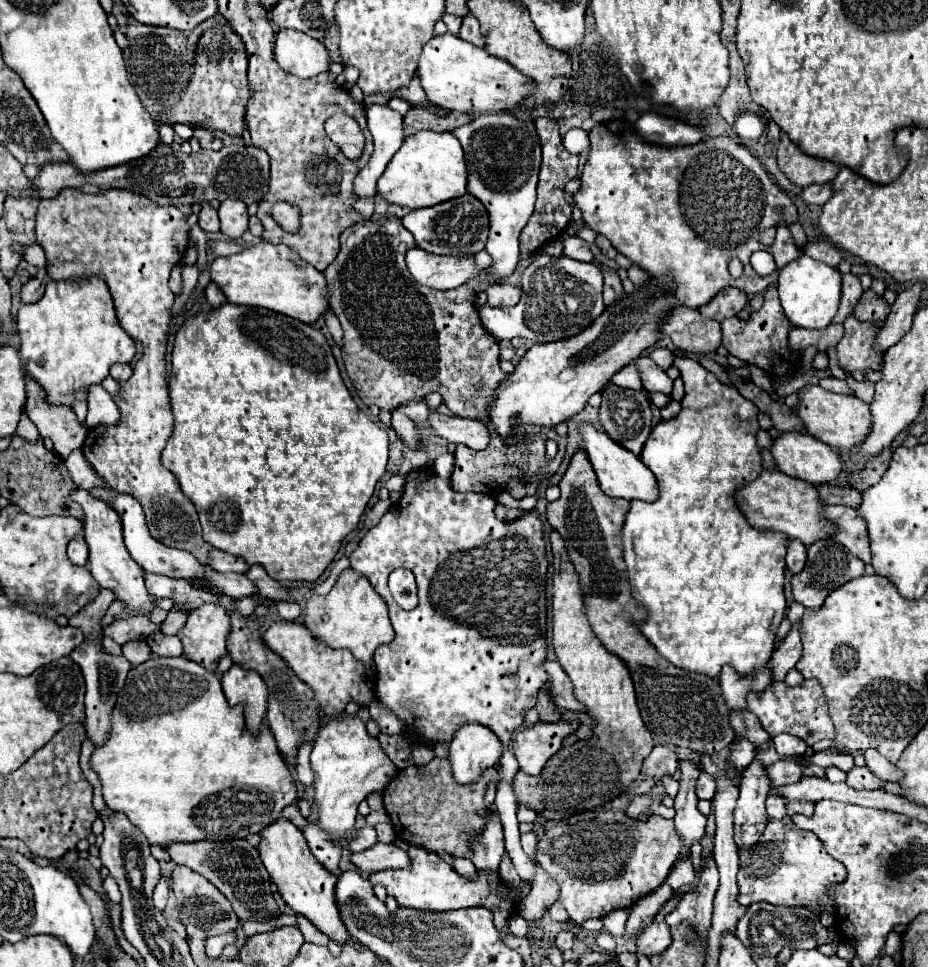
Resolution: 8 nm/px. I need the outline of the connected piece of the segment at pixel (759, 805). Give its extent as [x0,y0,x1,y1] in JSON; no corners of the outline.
[734,761,770,848]

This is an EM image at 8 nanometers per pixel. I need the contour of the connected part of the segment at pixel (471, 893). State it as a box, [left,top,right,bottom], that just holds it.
[368,847,514,931]

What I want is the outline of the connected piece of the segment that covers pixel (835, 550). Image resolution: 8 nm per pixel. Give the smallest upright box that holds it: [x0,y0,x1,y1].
[792,539,864,609]

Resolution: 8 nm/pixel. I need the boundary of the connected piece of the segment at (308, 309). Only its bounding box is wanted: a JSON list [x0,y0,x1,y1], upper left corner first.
[210,241,328,323]

